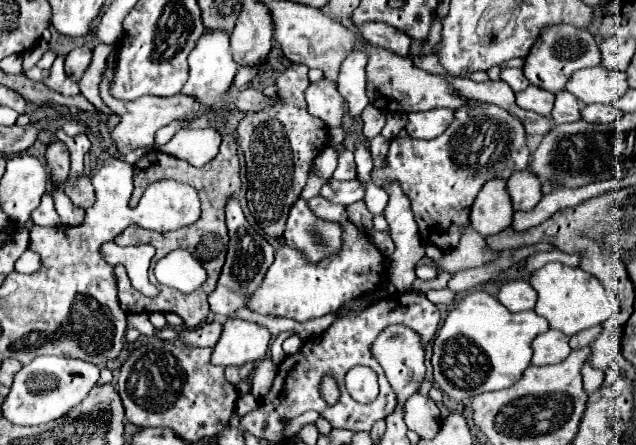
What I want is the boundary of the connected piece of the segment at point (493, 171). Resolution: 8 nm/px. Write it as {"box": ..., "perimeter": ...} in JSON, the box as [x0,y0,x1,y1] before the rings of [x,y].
{"box":[372,102,530,252],"perimeter":[[[468,102],[454,112],[454,122],[434,140],[396,136],[390,142],[386,164],[372,170],[372,182],[380,188],[392,182],[400,184],[410,198],[424,242],[446,252],[456,248],[464,228],[470,224],[470,208],[480,188],[494,178],[508,180],[514,172],[526,170],[528,162],[530,150],[522,122],[500,106]]]}

